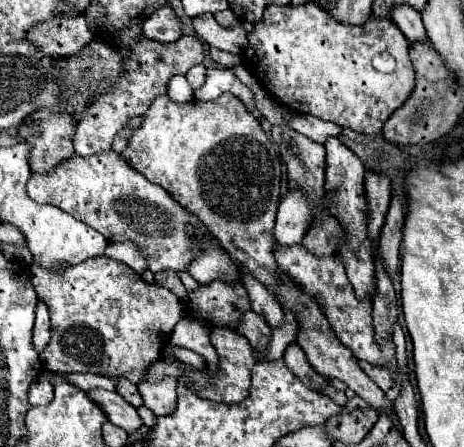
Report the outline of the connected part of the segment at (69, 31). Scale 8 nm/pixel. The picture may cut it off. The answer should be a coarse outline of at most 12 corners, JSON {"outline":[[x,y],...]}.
{"outline":[[84,16],[44,22],[30,38],[46,54],[78,54],[90,36]]}

